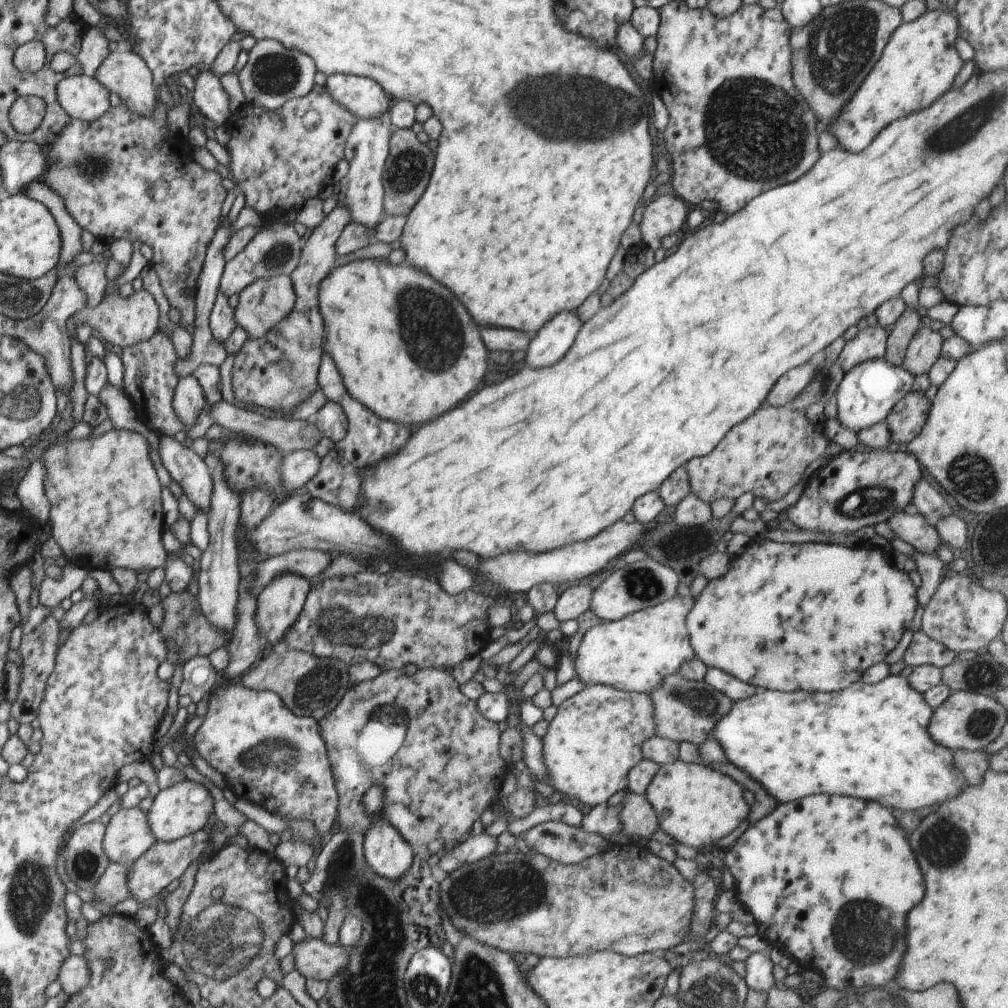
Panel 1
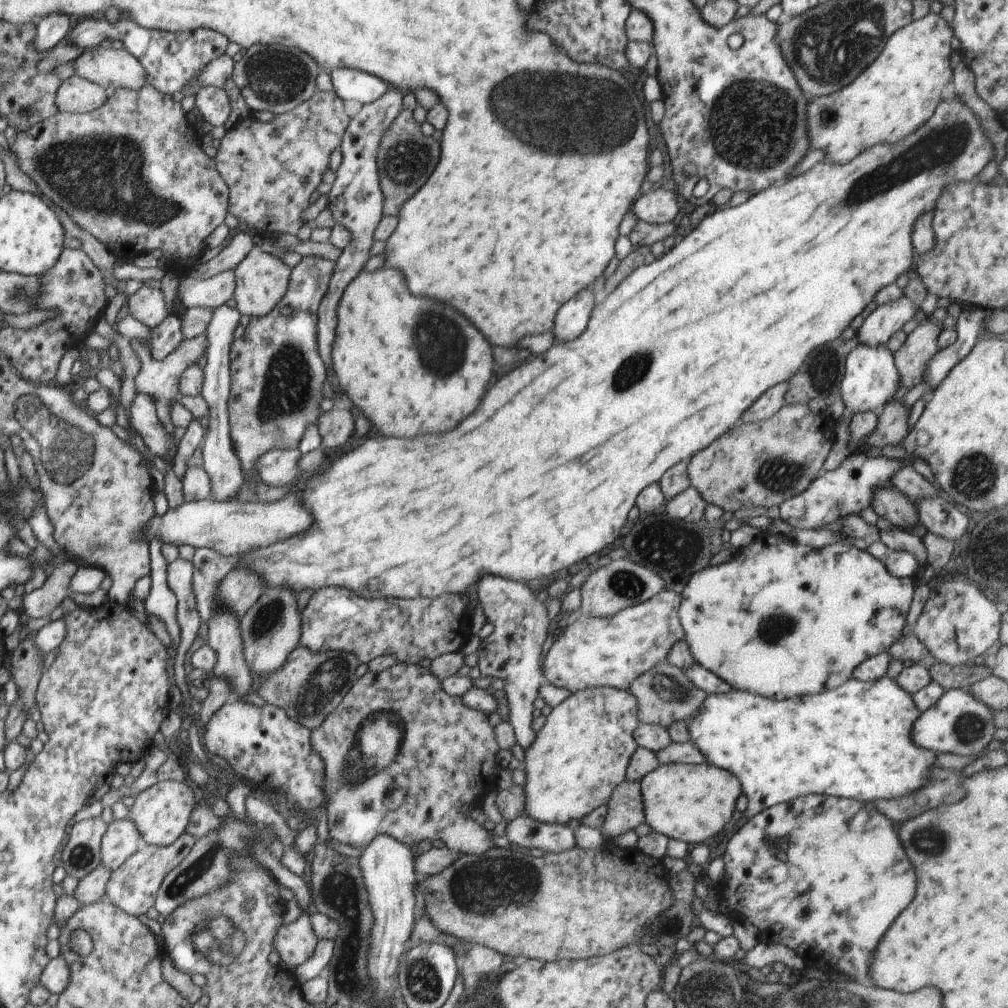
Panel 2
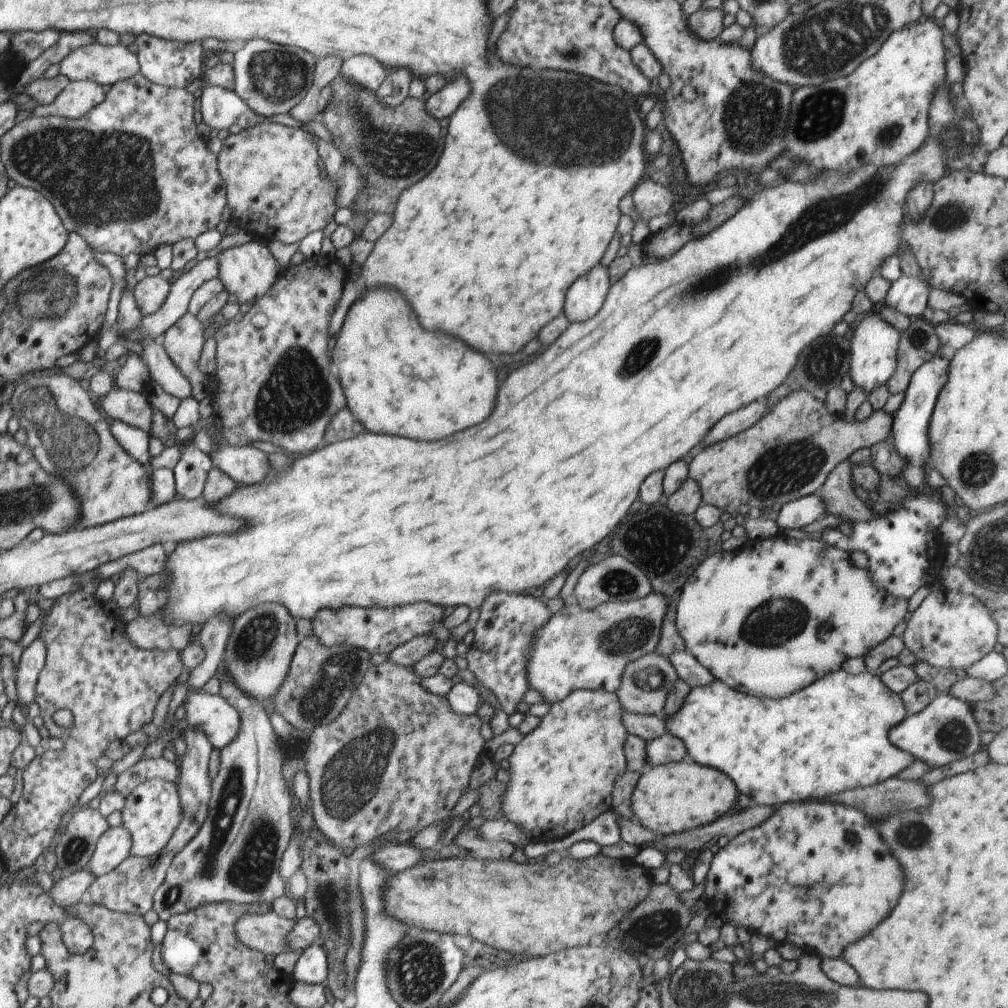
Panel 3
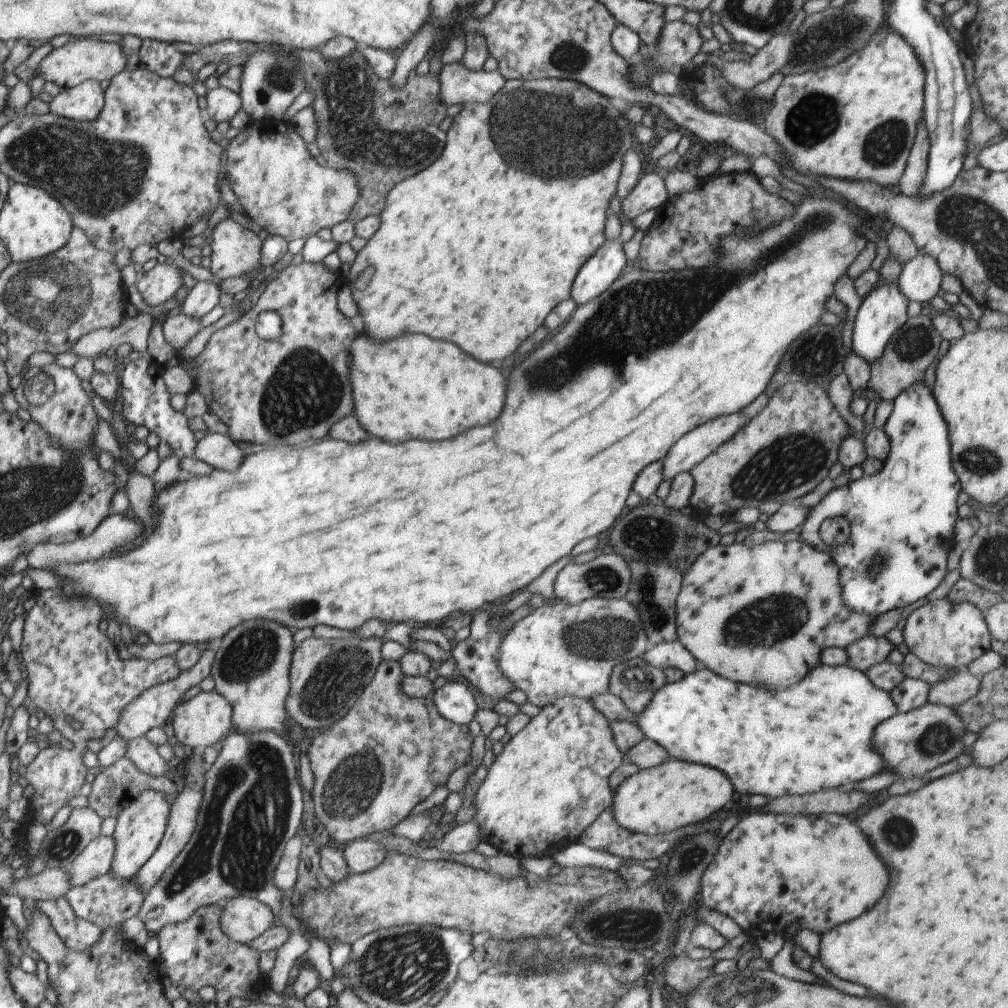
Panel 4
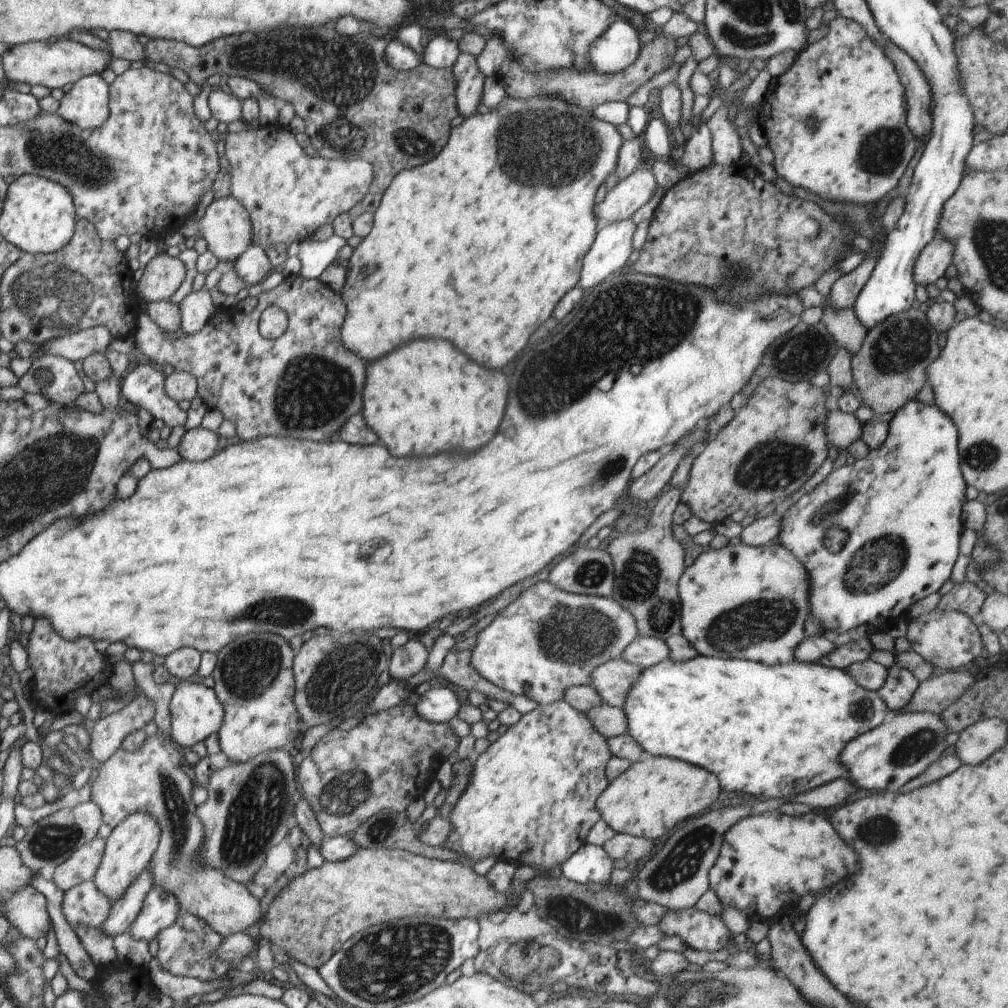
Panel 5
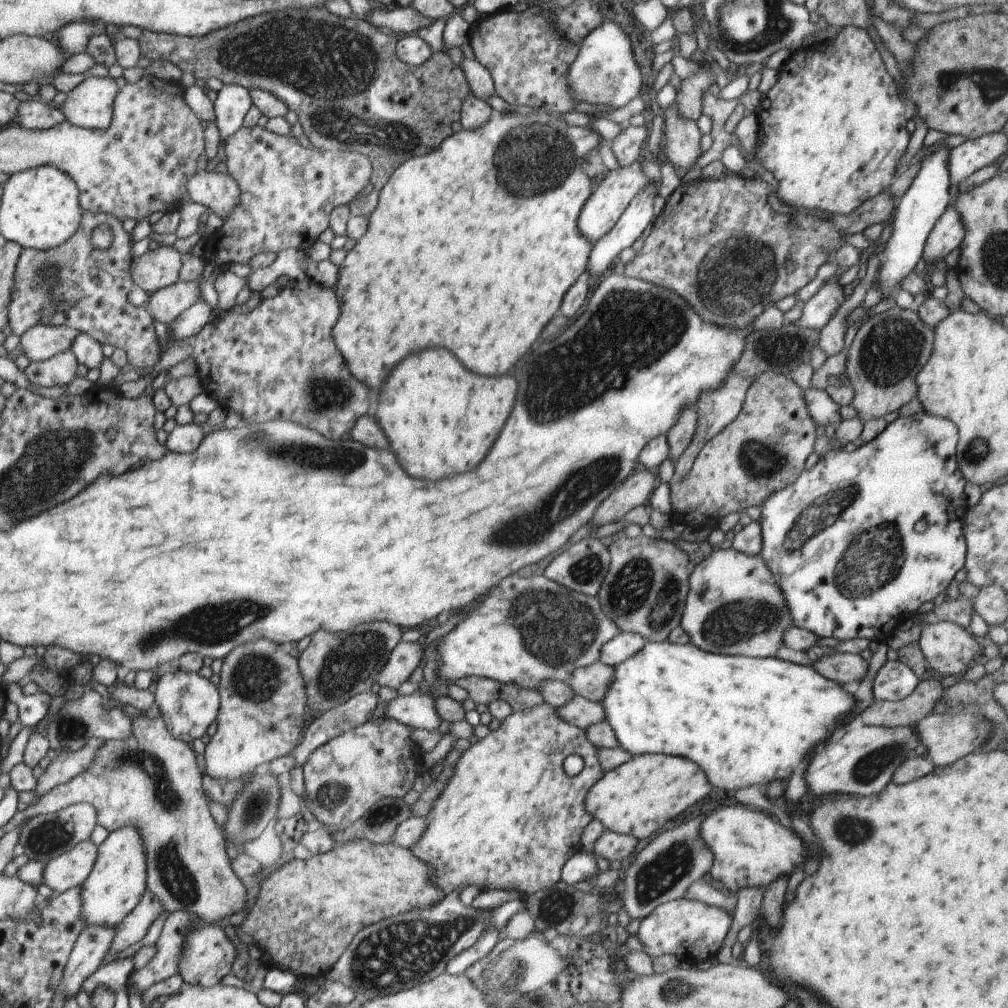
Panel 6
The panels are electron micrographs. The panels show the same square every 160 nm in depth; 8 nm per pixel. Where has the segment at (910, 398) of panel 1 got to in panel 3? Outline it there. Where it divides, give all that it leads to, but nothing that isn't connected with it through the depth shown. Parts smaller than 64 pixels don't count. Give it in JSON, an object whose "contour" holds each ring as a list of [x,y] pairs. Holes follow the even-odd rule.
{"contour":[[[800,389],[783,398],[752,428],[732,438],[700,447],[689,457],[689,476],[701,488],[703,502],[716,506],[722,512],[734,512],[738,506],[752,506],[768,513],[774,504],[786,504],[806,495],[818,493],[826,477],[834,467],[858,450],[874,446],[876,443],[890,439],[893,416],[884,409],[875,410],[865,421],[845,421],[832,414],[826,404],[817,400],[812,391]]]}

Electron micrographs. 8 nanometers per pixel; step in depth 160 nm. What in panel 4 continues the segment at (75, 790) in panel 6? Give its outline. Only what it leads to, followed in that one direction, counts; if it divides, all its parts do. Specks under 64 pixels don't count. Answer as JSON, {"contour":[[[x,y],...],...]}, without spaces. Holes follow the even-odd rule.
{"contour":[[[122,757],[115,764],[106,768],[104,772],[97,775],[93,784],[89,786],[87,792],[88,802],[89,806],[103,819],[107,816],[117,818],[126,806],[129,806],[134,799],[137,799],[138,795],[150,789],[163,792],[170,801],[176,798],[176,788],[170,782],[168,775],[164,777],[151,777],[150,775],[144,774],[133,761]],[[238,897],[222,906],[221,929],[237,943],[250,945],[274,926],[269,906],[252,897]]]}

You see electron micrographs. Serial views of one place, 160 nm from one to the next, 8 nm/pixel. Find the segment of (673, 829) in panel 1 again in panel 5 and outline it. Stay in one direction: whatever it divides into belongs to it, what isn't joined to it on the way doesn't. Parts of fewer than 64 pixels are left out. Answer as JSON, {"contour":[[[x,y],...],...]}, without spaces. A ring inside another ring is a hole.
{"contour":[[[645,754],[644,759],[631,763],[626,772],[609,781],[608,788],[598,797],[596,804],[601,818],[616,833],[655,840],[686,819],[708,812],[720,791],[718,778],[700,766],[692,766],[680,759]]]}

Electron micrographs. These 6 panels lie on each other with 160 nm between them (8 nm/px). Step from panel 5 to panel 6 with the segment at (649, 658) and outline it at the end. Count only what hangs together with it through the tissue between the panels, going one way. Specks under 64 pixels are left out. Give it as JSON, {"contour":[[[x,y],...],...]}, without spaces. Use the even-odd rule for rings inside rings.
{"contour":[[[620,632],[603,646],[599,660],[615,667],[627,658],[638,654],[646,643],[641,634]]]}

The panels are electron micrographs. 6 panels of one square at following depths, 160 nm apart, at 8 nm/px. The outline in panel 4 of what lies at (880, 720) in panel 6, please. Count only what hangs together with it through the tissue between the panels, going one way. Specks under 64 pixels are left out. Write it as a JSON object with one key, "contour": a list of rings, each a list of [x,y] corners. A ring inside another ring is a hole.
{"contour":[[[958,670],[945,681],[931,685],[928,702],[955,707],[978,694],[981,679],[968,670]]]}

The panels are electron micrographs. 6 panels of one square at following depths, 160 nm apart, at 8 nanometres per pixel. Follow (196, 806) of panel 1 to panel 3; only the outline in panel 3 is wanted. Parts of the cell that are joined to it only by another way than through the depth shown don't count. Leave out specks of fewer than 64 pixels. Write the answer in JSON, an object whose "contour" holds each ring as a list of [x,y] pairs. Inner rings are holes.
{"contour":[[[152,779],[137,786],[127,797],[122,810],[124,828],[131,832],[132,855],[148,858],[166,850],[166,846],[182,820],[181,800],[175,782]]]}

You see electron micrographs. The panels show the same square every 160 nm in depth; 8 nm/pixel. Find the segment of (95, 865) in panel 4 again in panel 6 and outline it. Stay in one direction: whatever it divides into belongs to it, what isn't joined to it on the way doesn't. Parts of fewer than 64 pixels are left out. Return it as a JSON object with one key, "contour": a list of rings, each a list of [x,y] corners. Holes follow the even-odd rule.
{"contour":[[[90,839],[81,842],[46,865],[44,884],[52,888],[55,894],[81,887],[93,872],[94,860],[96,844]]]}

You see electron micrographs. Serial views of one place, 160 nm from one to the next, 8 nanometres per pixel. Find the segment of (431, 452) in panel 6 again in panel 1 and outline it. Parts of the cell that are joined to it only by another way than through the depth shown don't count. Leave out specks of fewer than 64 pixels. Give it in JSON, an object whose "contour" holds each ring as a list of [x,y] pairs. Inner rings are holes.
{"contour":[[[364,258],[364,260],[354,260],[342,266],[336,266],[326,280],[320,282],[320,292],[318,292],[318,301],[320,313],[323,317],[323,324],[326,331],[323,350],[330,354],[330,358],[334,360],[338,372],[340,372],[343,384],[348,393],[354,400],[358,400],[360,404],[366,406],[370,412],[374,412],[378,418],[386,418],[386,420],[394,420],[400,424],[420,424],[420,422],[428,422],[438,418],[440,414],[452,410],[454,406],[458,406],[462,400],[466,400],[482,382],[484,374],[486,374],[486,356],[488,350],[482,344],[480,332],[476,322],[472,320],[472,316],[468,314],[468,310],[462,306],[462,302],[442,284],[438,284],[432,276],[426,276],[426,272],[420,272],[418,268],[408,264],[390,264],[386,259]]]}

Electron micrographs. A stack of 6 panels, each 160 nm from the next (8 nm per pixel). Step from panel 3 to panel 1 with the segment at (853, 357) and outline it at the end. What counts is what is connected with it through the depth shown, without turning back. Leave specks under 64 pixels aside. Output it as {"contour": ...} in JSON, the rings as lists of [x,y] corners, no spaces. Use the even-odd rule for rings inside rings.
{"contour":[[[884,358],[866,360],[854,366],[852,370],[845,373],[835,394],[838,401],[837,419],[842,426],[846,426],[848,430],[854,430],[855,433],[862,428],[870,428],[885,422],[894,404],[912,391],[914,380],[915,377],[908,370],[902,366],[890,364]]]}

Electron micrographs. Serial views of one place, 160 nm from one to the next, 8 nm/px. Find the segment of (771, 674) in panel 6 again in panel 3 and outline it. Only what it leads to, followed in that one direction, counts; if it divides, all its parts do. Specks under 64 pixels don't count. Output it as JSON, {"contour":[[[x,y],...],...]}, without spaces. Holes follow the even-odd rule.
{"contour":[[[840,670],[826,674],[826,676],[816,680],[814,684],[810,684],[808,688],[804,688],[802,692],[796,692],[796,694],[792,694],[788,698],[780,698],[780,700],[768,700],[768,698],[756,698],[756,696],[740,694],[740,692],[736,692],[736,690],[726,686],[722,681],[715,680],[706,687],[692,688],[682,708],[675,715],[672,715],[672,718],[666,719],[666,728],[668,733],[672,733],[682,739],[690,760],[726,772],[734,780],[734,784],[738,786],[738,792],[750,796],[753,804],[772,807],[779,803],[804,801],[806,798],[822,799],[823,797],[840,795],[844,791],[872,787],[878,783],[883,783],[889,778],[898,776],[902,771],[912,766],[916,758],[913,754],[891,743],[889,730],[900,724],[907,716],[907,710],[901,696],[892,692],[875,672],[865,670],[862,674],[853,675]]]}

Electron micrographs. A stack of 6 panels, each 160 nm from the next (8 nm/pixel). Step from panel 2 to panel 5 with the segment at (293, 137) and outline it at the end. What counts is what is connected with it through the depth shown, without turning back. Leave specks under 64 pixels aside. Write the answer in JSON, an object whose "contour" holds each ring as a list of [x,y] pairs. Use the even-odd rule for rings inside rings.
{"contour":[[[261,125],[255,129],[247,129],[237,133],[230,133],[225,139],[224,144],[224,161],[226,170],[231,174],[230,194],[246,208],[251,218],[253,228],[253,244],[260,245],[264,250],[272,245],[283,244],[288,246],[296,241],[306,241],[312,237],[314,232],[322,226],[322,224],[330,224],[334,219],[342,213],[348,213],[351,208],[354,208],[367,195],[370,185],[373,183],[374,171],[372,165],[362,159],[325,159],[317,156],[309,156],[304,152],[303,148],[296,141],[295,135],[290,132],[289,128],[280,125]]]}

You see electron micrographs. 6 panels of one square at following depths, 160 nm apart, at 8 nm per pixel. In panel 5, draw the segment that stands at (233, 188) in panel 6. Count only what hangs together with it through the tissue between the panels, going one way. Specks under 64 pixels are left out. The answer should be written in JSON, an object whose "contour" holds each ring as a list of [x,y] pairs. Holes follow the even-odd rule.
{"contour":[[[231,194],[212,201],[204,216],[197,221],[197,226],[208,244],[207,248],[219,262],[227,262],[234,266],[237,258],[252,247],[253,228],[249,212]]]}

